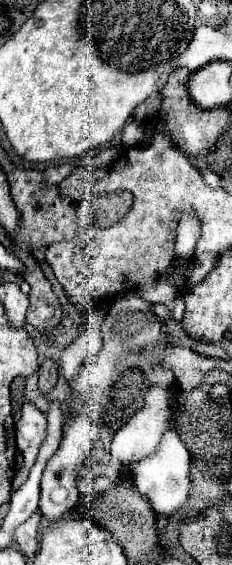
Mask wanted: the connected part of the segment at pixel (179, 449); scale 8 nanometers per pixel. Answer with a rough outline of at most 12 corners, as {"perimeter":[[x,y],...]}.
{"perimeter":[[175,429],[135,467],[157,515],[183,507],[189,453]]}

